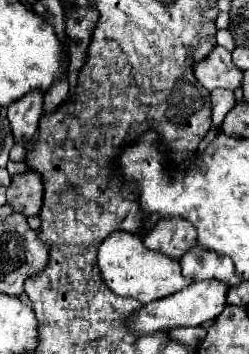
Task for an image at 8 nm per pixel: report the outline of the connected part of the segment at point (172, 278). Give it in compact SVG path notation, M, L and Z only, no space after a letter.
M112 232L112 236L108 236L100 244L98 264L102 270L104 282L116 296L132 296L142 304L150 304L154 300L166 298L194 282L194 280L190 280L190 278L186 280L186 276L182 276L178 260L174 260L170 256L162 256L160 252L148 250L142 244L140 236L128 234L128 232Z

